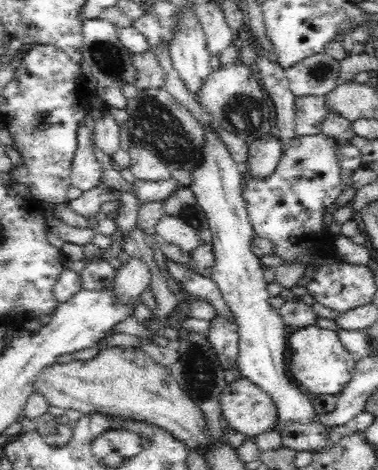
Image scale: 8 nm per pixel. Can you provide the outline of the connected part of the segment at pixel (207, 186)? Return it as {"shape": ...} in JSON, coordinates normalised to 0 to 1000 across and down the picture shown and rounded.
{"shape":[[[545,274],[537,304],[534,340],[508,366],[513,383],[500,400],[545,453],[556,479],[571,549],[558,594],[577,606],[603,655],[624,674],[632,711],[632,753],[624,770],[635,796],[704,832],[725,851],[735,887],[733,913],[743,923],[749,949],[828,966],[886,940],[868,923],[870,911],[844,900],[847,881],[831,870],[825,851],[767,809],[757,787],[759,689],[714,649],[717,630],[704,615],[709,600],[696,587],[701,568],[669,536],[667,509],[675,494],[640,415],[648,349],[624,349],[585,298]]]}

